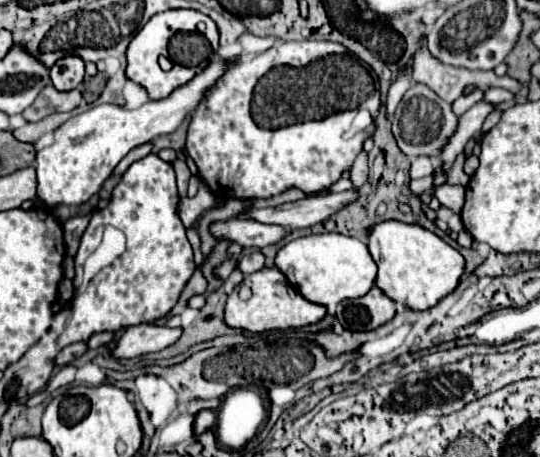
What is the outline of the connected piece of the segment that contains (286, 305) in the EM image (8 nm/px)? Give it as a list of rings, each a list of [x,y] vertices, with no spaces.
[[[263,268],[249,276],[249,294],[245,298],[239,296],[239,288],[235,288],[225,302],[225,324],[231,328],[243,328],[249,332],[265,332],[265,330],[287,330],[299,328],[313,322],[319,322],[325,316],[325,308],[305,300],[277,268]]]

